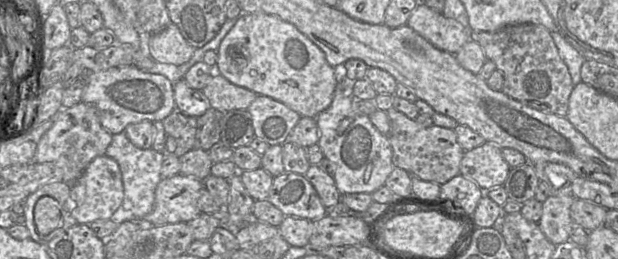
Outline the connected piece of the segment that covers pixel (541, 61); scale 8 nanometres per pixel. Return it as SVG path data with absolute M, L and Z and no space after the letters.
M518 24L508 25L495 32L470 30L470 39L479 43L486 58L493 61L496 69L503 73L504 83L501 90L506 95L534 109L566 117L574 84L568 67L561 58L551 32L547 28L543 25Z

